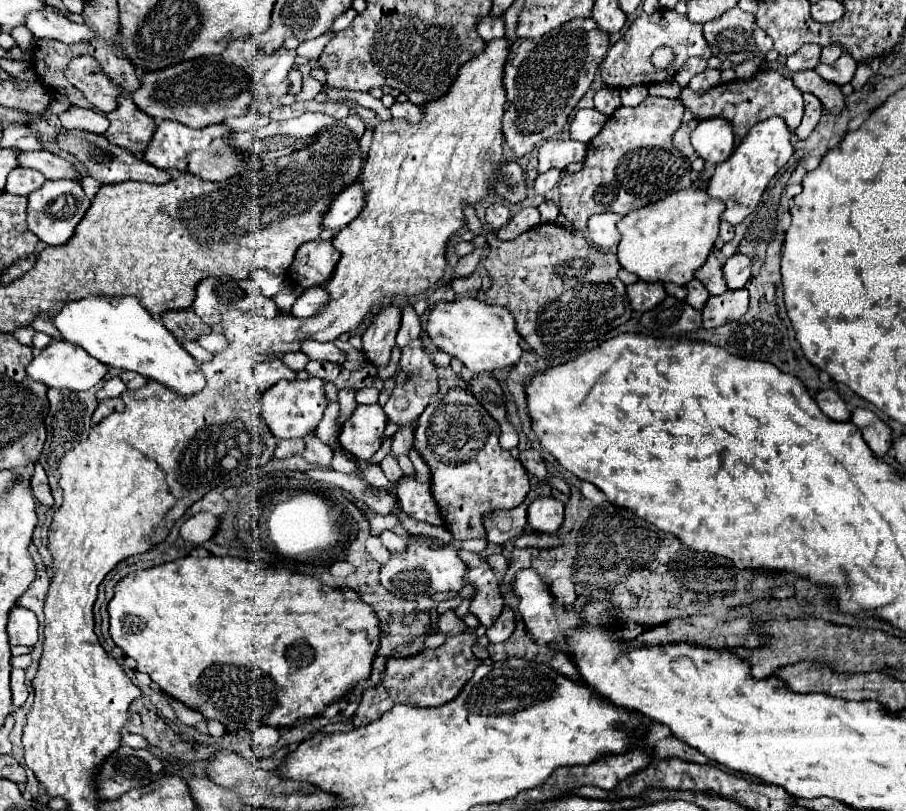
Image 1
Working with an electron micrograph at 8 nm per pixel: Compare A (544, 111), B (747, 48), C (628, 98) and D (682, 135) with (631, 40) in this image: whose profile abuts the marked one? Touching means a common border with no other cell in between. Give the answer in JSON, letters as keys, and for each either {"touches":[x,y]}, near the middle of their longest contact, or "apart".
{"A":{"touches":[603,60]},"B":{"touches":[706,40]},"C":{"touches":[633,85]},"D":"apart"}

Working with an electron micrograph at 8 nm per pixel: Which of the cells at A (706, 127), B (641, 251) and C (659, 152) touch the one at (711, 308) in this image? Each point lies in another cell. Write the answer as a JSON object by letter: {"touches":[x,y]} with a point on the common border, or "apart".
{"A":"apart","B":"apart","C":"apart"}

